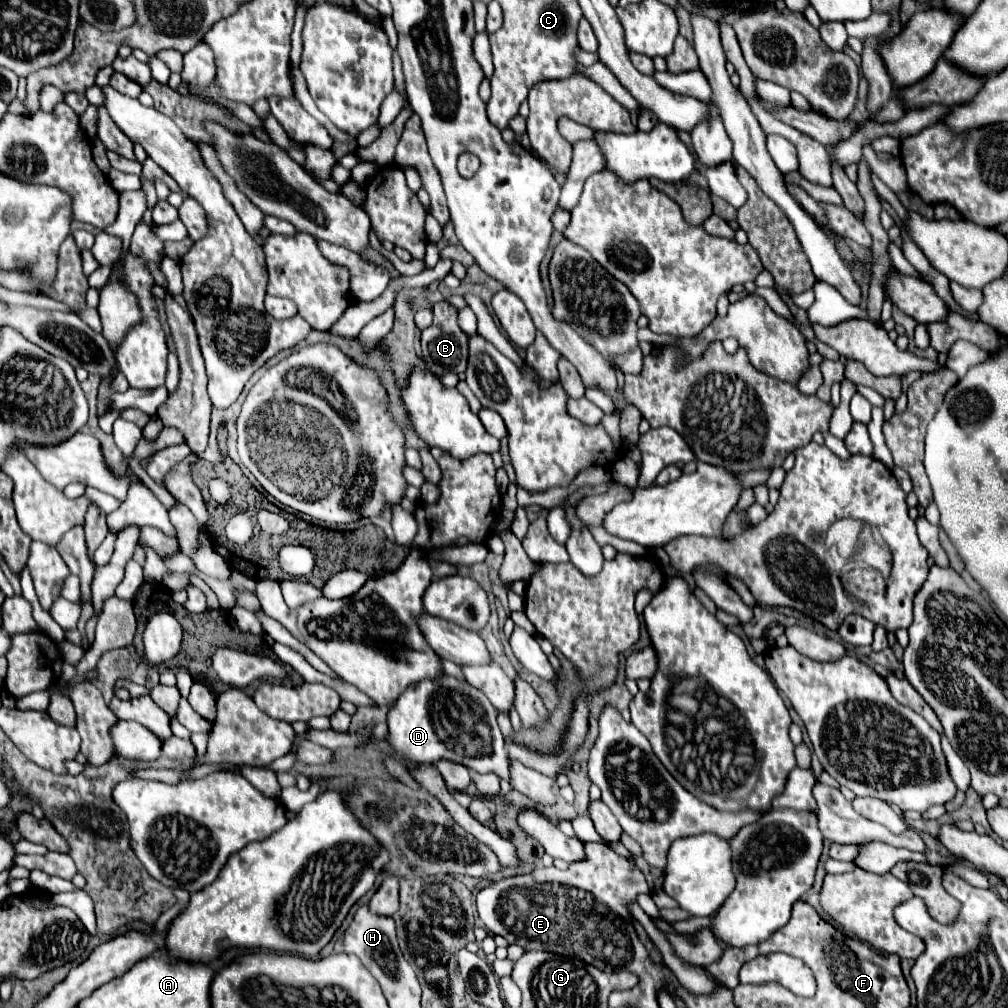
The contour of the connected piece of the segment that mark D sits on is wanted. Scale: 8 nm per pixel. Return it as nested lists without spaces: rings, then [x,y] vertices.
[[[441,674],[435,680],[411,684],[389,710],[387,724],[393,752],[407,762],[435,764],[441,758],[449,758],[475,772],[499,772],[501,778],[509,778],[509,758],[505,740],[497,726],[497,710],[483,692],[467,682]]]

